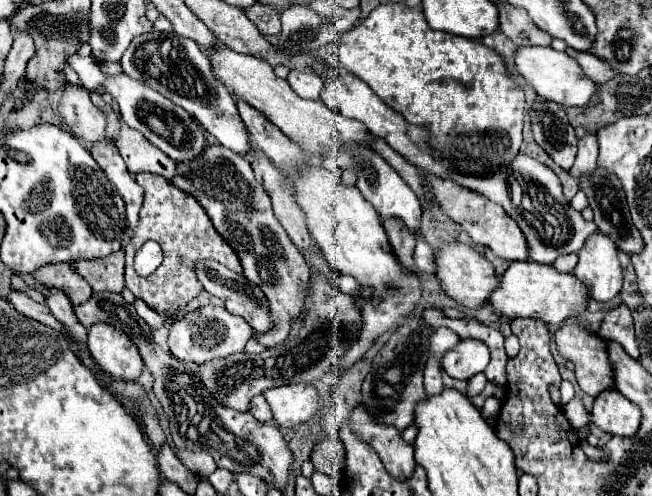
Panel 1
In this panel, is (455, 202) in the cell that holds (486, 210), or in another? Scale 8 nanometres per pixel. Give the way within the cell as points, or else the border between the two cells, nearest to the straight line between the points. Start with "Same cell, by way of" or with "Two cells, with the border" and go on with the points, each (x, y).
Same cell, by way of (460, 207)

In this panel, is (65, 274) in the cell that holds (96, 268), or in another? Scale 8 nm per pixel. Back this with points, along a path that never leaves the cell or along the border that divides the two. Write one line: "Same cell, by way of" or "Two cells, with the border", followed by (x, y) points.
Two cells, with the border (72, 262), (74, 268), (76, 269), (76, 272), (79, 272), (83, 276), (83, 279), (87, 281), (87, 283), (91, 286), (91, 289), (94, 292)

